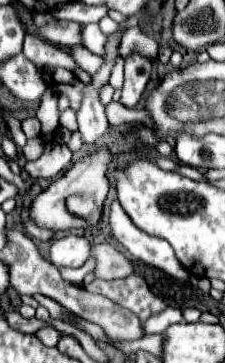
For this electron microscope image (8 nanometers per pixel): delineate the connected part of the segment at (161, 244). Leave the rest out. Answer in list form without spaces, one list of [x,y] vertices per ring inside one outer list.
[[[115,201],[111,205],[111,213],[109,213],[109,223],[111,223],[111,231],[115,235],[115,239],[137,259],[143,261],[145,265],[157,267],[161,271],[165,271],[167,275],[187,281],[189,279],[189,271],[185,267],[181,267],[179,259],[175,257],[173,247],[153,235],[147,235],[145,231],[137,229],[133,225],[133,221],[129,219],[129,215],[121,209],[119,201]]]

